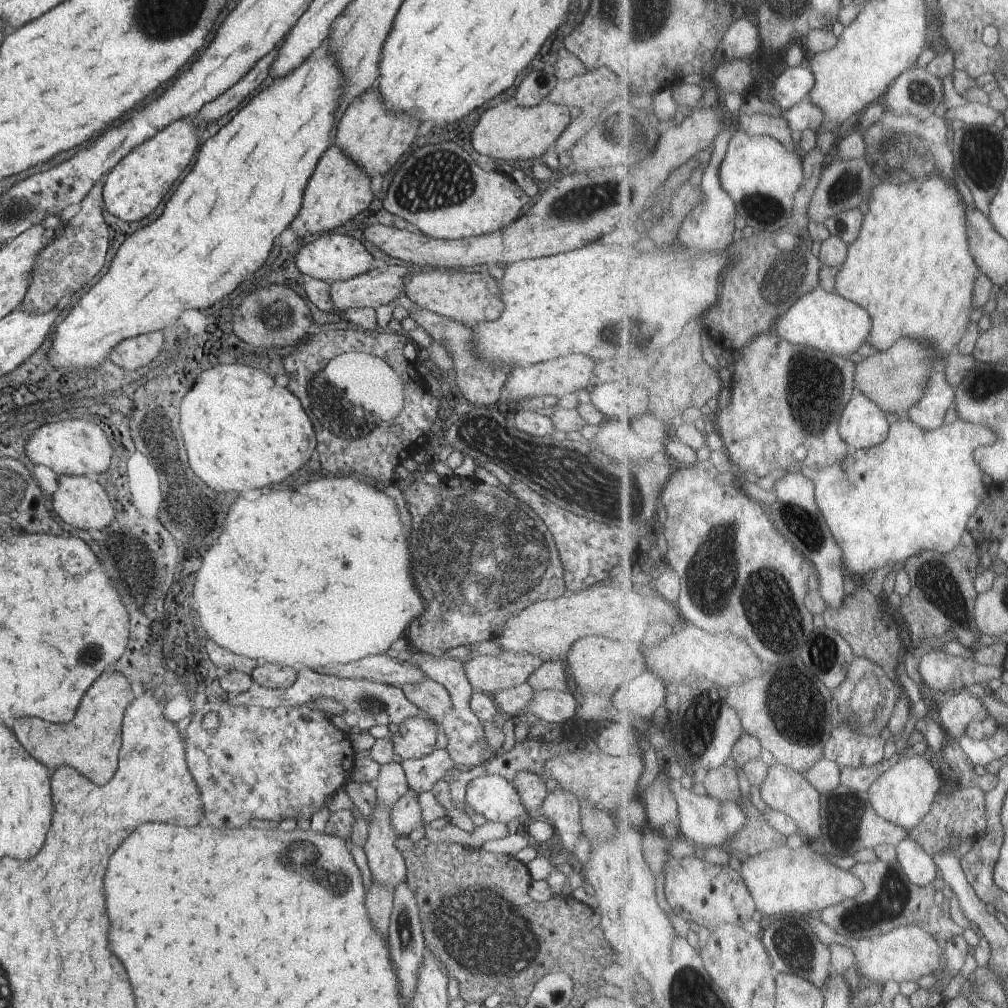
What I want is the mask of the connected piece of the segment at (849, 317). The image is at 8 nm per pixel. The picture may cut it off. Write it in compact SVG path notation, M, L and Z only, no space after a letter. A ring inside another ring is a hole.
M820 287L805 294L805 297L780 319L774 330L781 338L793 344L851 357L869 343L873 332L873 318L863 306Z

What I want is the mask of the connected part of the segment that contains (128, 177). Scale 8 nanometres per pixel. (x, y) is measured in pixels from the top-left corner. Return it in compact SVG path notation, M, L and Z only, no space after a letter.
M181 119L170 122L164 126L157 134L154 134L149 140L141 143L139 146L133 147L133 150L127 153L117 165L115 165L102 180L102 206L109 214L128 222L137 222L142 218L147 218L149 214L157 208L157 204L163 200L163 196L167 194L167 190L179 180L179 176L183 174L183 170L189 166L189 160L195 154L196 139L200 133L197 127L192 125L191 119Z

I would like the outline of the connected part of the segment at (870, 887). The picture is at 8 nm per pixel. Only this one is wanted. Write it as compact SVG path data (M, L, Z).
M878 859L868 863L857 862L850 871L865 882L865 890L859 896L825 908L817 914L825 924L839 934L851 939L874 938L911 924L921 925L937 938L950 939L963 934L964 928L949 916L948 902L939 905L933 901L935 884L925 886L914 884L909 880L899 860L883 862Z

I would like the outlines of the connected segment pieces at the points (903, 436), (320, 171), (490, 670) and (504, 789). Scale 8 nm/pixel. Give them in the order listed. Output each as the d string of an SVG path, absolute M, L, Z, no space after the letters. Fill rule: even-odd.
M901 415L900 419L892 424L890 436L883 444L869 449L852 451L851 455L847 456L843 462L837 462L837 464L829 466L829 468L827 466L825 468L803 467L802 474L807 475L815 482L817 504L819 504L821 512L823 512L829 528L831 528L831 532L835 534L835 540L845 550L847 574L849 573L854 579L859 580L863 576L867 577L869 571L875 572L885 565L893 564L897 568L921 551L953 552L961 544L965 533L968 532L969 520L973 518L973 514L977 512L979 504L984 501L984 496L989 490L987 484L985 484L985 469L976 459L976 450L987 445L997 444L999 439L999 435L992 428L963 418L958 418L955 422L943 425L938 429L928 429L918 422L913 422L907 415Z
M329 146L319 158L315 172L311 174L305 192L303 192L303 204L295 220L291 222L291 230L295 236L305 234L321 234L329 232L337 226L343 226L347 222L357 220L359 212L363 212L370 204L371 190L369 178L352 160L350 161L336 146Z
M503 652L493 656L470 656L463 661L462 668L465 679L472 691L492 695L509 687L519 687L524 684L531 675L542 664L542 658L534 654L523 654L518 652Z
M498 775L479 776L465 786L465 805L469 813L479 814L486 821L506 825L520 818L526 823L523 806L512 784Z

